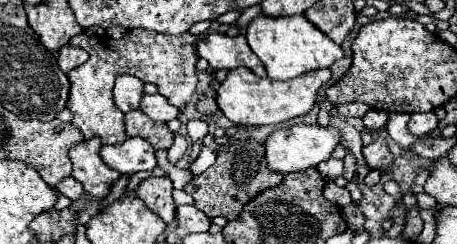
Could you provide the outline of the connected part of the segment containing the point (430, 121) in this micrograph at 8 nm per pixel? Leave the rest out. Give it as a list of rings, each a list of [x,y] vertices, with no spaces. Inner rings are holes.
[[[418,112],[418,114],[412,114],[410,116],[408,132],[414,134],[414,136],[426,136],[436,126],[438,126],[438,120],[436,120],[434,112]]]

